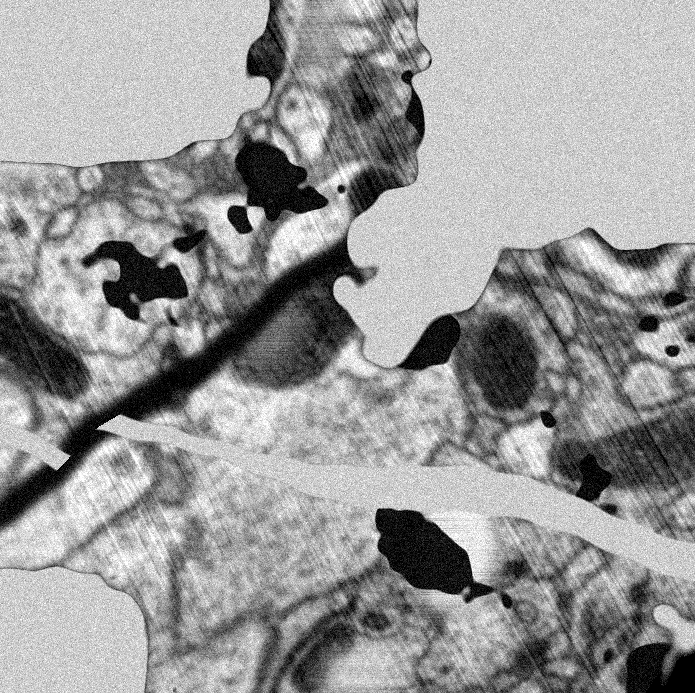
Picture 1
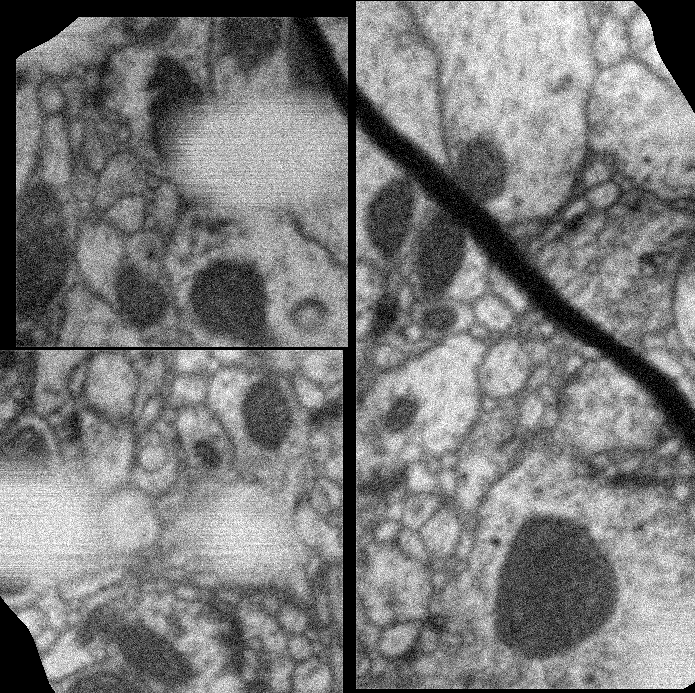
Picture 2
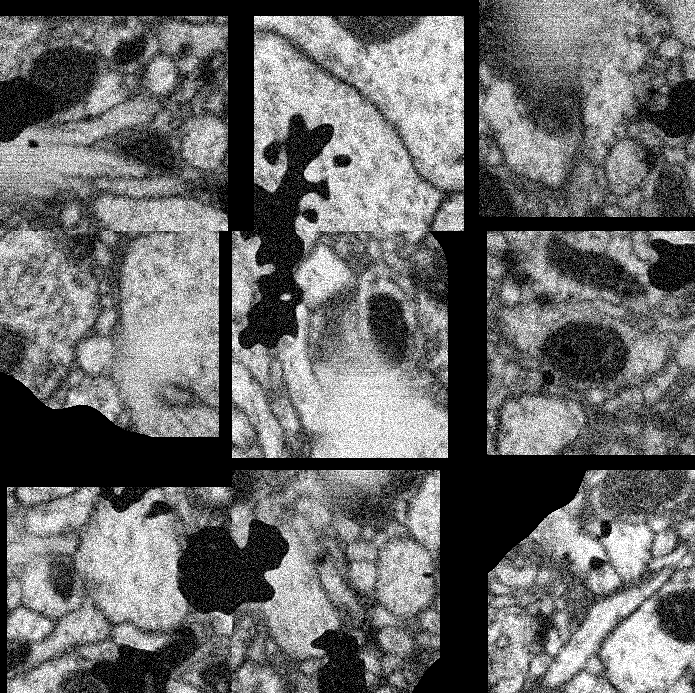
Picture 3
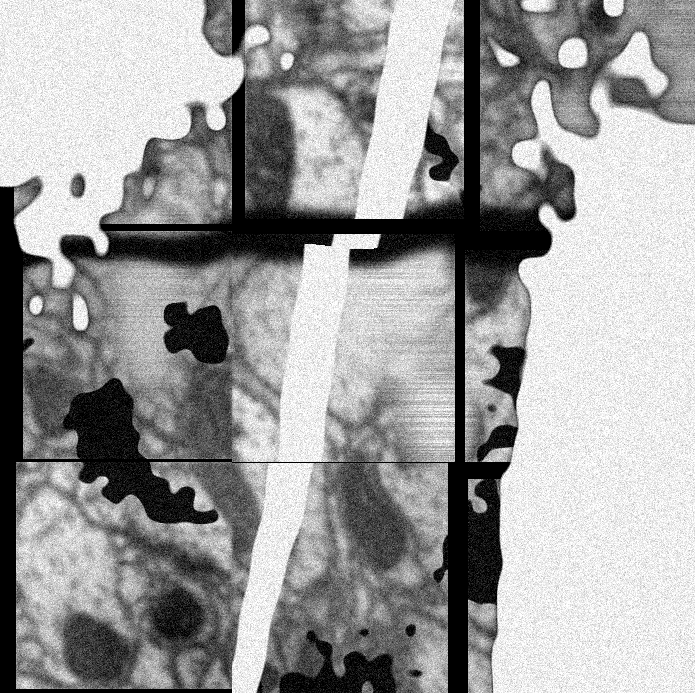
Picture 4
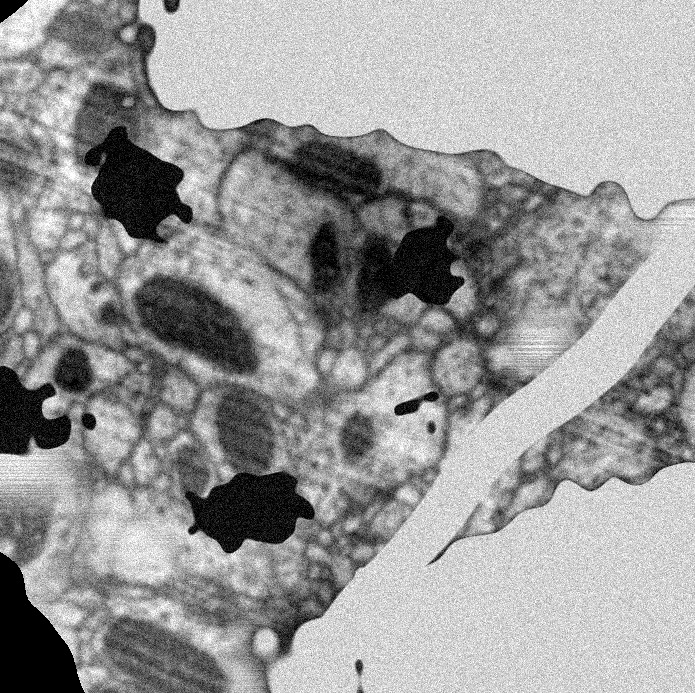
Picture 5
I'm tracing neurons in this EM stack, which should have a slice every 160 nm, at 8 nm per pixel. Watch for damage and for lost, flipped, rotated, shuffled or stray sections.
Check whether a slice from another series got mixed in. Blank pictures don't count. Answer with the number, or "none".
1

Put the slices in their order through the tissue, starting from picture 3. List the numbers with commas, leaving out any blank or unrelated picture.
3, 4, 5, 2

